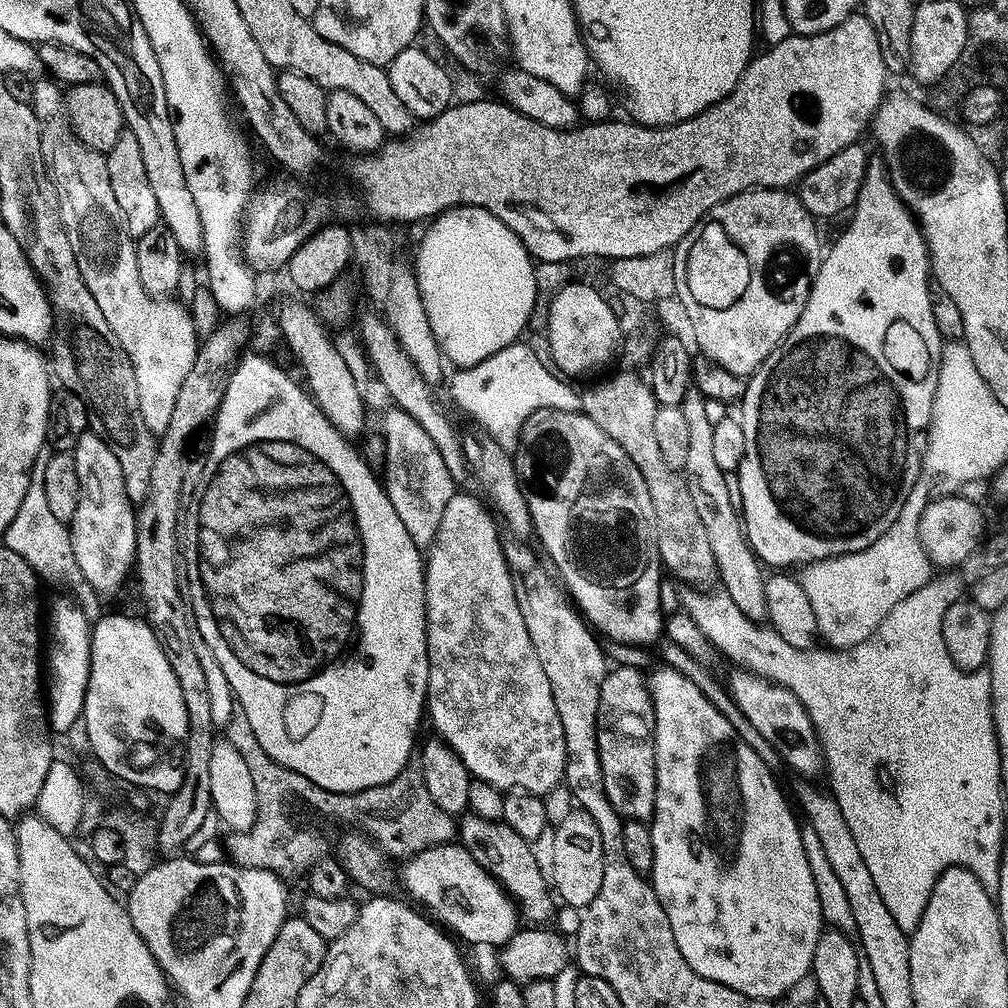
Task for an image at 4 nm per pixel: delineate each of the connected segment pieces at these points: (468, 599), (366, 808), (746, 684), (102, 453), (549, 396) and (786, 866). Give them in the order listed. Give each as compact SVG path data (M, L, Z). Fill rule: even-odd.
M457 491L450 498L450 502L446 502L446 510L442 510L442 522L438 526L436 540L426 556L424 573L424 608L428 611L426 716L427 719L432 719L432 728L436 731L433 733L456 752L472 778L501 790L521 788L527 792L533 792L536 796L545 797L551 788L559 785L564 779L566 738L562 734L562 722L558 718L558 710L554 710L554 694L550 694L550 678L546 678L546 670L542 670L542 662L538 662L538 654L534 650L532 639L526 630L522 610L518 608L512 572L504 557L504 544L502 539L500 540L500 532L496 529L497 517L490 511L489 505L479 495L476 496L467 496L466 493Z
M237 704L230 710L230 722L226 726L226 738L242 754L246 766L250 766L250 775L254 778L256 791L256 822L246 832L233 832L224 840L226 852L234 852L243 868L268 869L280 876L303 873L307 868L326 855L329 855L325 838L312 831L294 826L284 813L284 799L296 798L316 808L326 816L344 818L360 824L361 833L367 834L380 845L389 857L407 858L416 856L422 850L435 848L438 844L449 843L457 835L458 824L454 816L442 810L430 798L423 782L419 767L409 766L401 770L398 778L386 782L382 786L374 786L365 791L334 792L328 791L310 778L298 774L291 768L284 768L274 762L258 746L258 738L254 738L254 730L246 718L246 710Z
M736 670L726 680L729 695L732 696L742 714L750 720L750 724L763 735L766 740L778 745L783 763L793 768L800 778L816 778L825 771L824 752L820 749L820 739L816 736L814 722L810 722L810 714L798 702L798 698L790 690L780 684L773 684L763 676L757 676L747 670Z
M92 430L84 432L82 438L78 438L74 455L80 479L80 504L70 521L70 531L79 575L83 583L88 584L97 594L116 592L120 583L127 578L128 568L130 572L133 567L134 556L131 551L116 556L116 544L112 541L112 531L116 528L115 516L116 512L131 513L134 504L126 494L122 466L103 435Z
M518 340L473 367L457 369L457 373L452 378L450 390L459 408L480 423L477 425L480 425L483 431L491 434L500 446L510 452L519 445L521 426L530 414L546 408L570 412L579 412L583 409L583 397L579 391L576 392L570 385L565 384L568 383L565 379L556 378L548 370L549 365L546 362L545 364L528 345Z
M669 666L661 667L650 676L656 719L656 805L650 817L654 842L654 866L650 873L652 889L656 892L658 902L662 902L662 910L666 910L666 918L670 918L674 942L678 942L678 950L682 950L682 958L686 958L690 970L702 974L702 978L710 978L710 982L722 982L722 986L730 986L730 990L738 990L740 994L746 994L755 1000L779 1001L783 992L790 991L803 976L807 977L811 973L814 946L818 946L818 938L826 924L806 851L803 850L801 821L798 816L796 821L796 816L780 789L780 780L742 740L738 730L714 708L714 703L682 673Z

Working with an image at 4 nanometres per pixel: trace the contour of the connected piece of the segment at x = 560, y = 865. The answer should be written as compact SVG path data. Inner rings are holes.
M573 810L561 815L559 819L560 825L556 828L556 837L552 840L550 880L554 885L555 895L559 899L561 896L570 907L583 910L590 902L594 902L598 890L602 890L604 873L602 836L594 818L590 818L590 814L585 812Z

